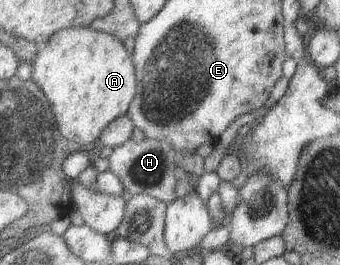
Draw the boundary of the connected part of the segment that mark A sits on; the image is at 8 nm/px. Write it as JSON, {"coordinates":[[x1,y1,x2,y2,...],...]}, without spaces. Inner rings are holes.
{"coordinates":[[75,26,57,31,51,37,51,41,41,46,31,66,31,79,43,88,53,103,57,129,63,137,79,145,97,143,111,122,130,111,131,104,138,94,139,80,134,56,129,54,123,40,92,26]]}

